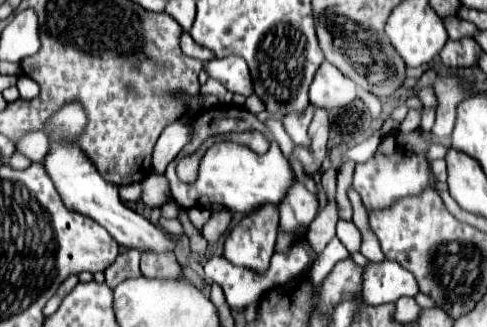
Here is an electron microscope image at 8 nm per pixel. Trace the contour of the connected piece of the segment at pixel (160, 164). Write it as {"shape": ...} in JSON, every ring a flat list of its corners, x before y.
{"shape":[[179,119,179,121,167,125,167,129,163,129,161,137,157,139,153,159,151,159,153,173,165,173,165,167,169,165,171,159,177,157,177,153,189,141,189,135,191,135,189,119]]}

